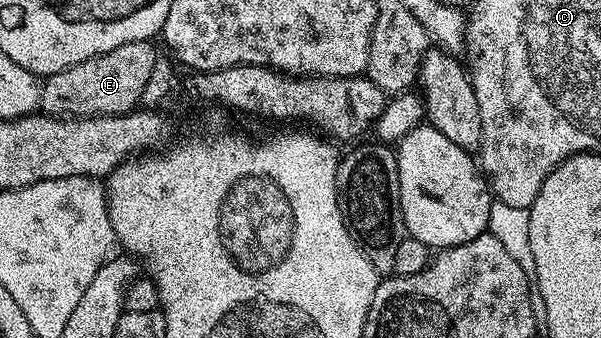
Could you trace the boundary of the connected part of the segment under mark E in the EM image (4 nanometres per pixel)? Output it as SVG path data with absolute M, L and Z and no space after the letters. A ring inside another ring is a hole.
M150 40L128 42L124 46L116 46L116 50L108 50L84 62L76 62L76 66L68 66L68 70L60 70L56 74L45 77L40 101L41 111L55 118L125 116L127 112L135 111L142 101L144 86L148 86L148 78L152 78L152 66L156 66L160 55L159 49L154 49L152 45Z

